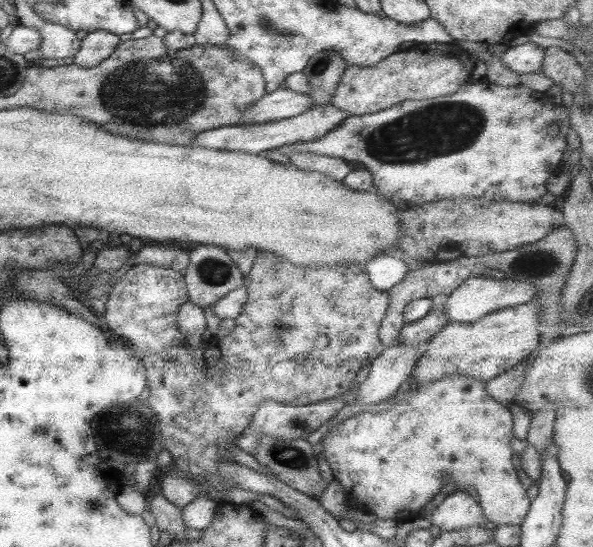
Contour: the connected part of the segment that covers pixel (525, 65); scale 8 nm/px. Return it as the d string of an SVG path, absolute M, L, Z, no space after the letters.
M526 42L517 46L510 44L503 58L505 64L514 73L524 75L526 73L536 73L541 70L544 57L544 48L537 46L533 42Z

